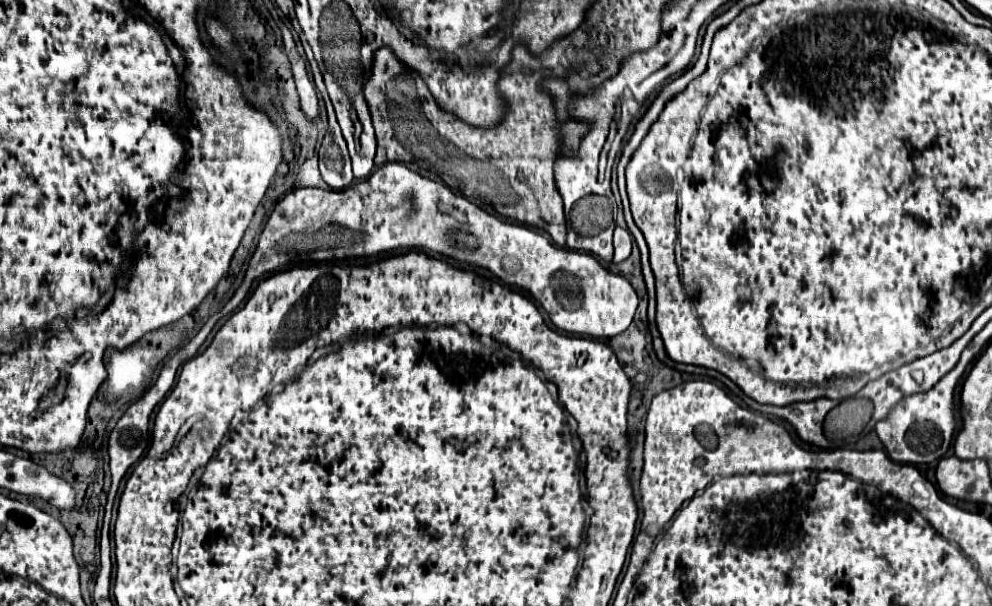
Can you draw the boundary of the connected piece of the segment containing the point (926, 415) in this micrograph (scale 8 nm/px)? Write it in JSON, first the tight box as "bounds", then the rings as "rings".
{"bounds":[875,363,967,465],"rings":[[[959,363],[953,371],[949,371],[949,375],[945,375],[945,379],[941,379],[941,383],[937,383],[927,393],[917,393],[917,395],[903,399],[885,421],[879,421],[875,425],[875,431],[881,439],[881,443],[885,445],[887,455],[893,461],[921,465],[921,463],[939,461],[947,453],[955,427],[957,427],[955,411],[953,411],[953,393],[955,393],[959,379],[965,373],[963,367],[967,367],[967,365]]]}

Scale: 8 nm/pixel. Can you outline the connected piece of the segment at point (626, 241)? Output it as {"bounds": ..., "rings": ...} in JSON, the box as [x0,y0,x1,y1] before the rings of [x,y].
{"bounds":[613,227,631,261],"rings":[[[615,227],[615,235],[613,235],[613,245],[615,245],[615,257],[613,261],[625,261],[631,255],[631,233],[627,229]]]}

